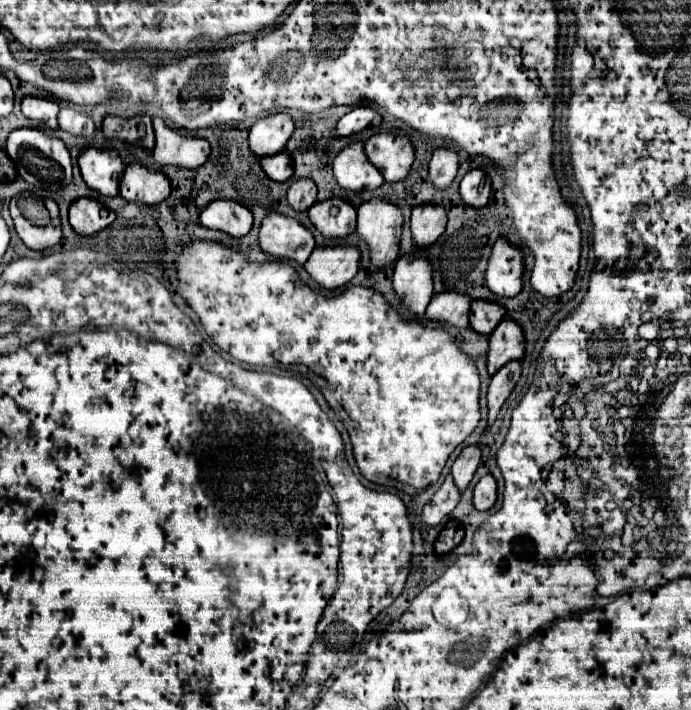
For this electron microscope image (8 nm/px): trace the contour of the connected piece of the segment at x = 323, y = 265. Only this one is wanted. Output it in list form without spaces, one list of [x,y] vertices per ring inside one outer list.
[[[316,247],[304,263],[310,277],[326,289],[336,289],[348,283],[360,265],[360,249],[346,247]]]

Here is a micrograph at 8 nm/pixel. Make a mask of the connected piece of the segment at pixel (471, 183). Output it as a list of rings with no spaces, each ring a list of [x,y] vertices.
[[[480,169],[468,171],[460,183],[462,201],[468,207],[476,207],[476,209],[484,207],[490,199],[490,191],[492,191],[492,181]]]

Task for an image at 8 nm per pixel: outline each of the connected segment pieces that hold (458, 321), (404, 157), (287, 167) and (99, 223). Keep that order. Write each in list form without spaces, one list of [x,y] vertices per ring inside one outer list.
[[[436,293],[426,309],[426,317],[458,329],[468,327],[470,297],[464,293]]]
[[[376,133],[366,141],[366,155],[388,183],[408,175],[414,163],[414,145],[408,137],[396,133]]]
[[[286,151],[276,153],[274,157],[264,157],[260,163],[262,163],[262,169],[266,171],[266,175],[274,181],[288,181],[294,173],[290,155]]]
[[[80,197],[70,205],[70,225],[82,235],[92,235],[96,231],[102,231],[110,223],[112,223],[110,213],[96,199]]]

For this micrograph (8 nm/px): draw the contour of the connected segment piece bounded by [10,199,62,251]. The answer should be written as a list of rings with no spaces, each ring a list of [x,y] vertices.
[[[12,199],[10,201],[10,213],[12,213],[12,219],[14,219],[14,225],[16,225],[16,231],[20,235],[20,239],[34,251],[42,251],[42,249],[48,249],[52,245],[56,245],[62,237],[62,231],[60,231],[60,221],[58,221],[58,215],[54,215],[48,225],[44,227],[38,227],[38,225],[32,225],[18,209],[16,201]]]

